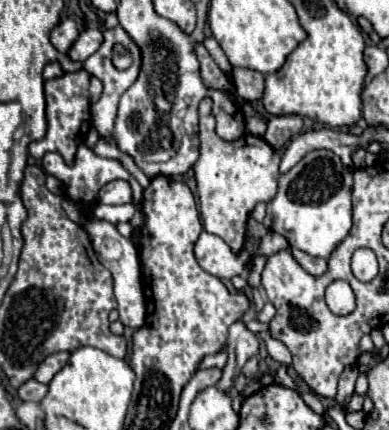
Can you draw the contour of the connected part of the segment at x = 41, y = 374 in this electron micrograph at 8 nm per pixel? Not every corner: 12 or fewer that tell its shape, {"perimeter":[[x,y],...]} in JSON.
{"perimeter":[[56,352],[40,362],[34,378],[42,384],[54,378],[70,358]]}

